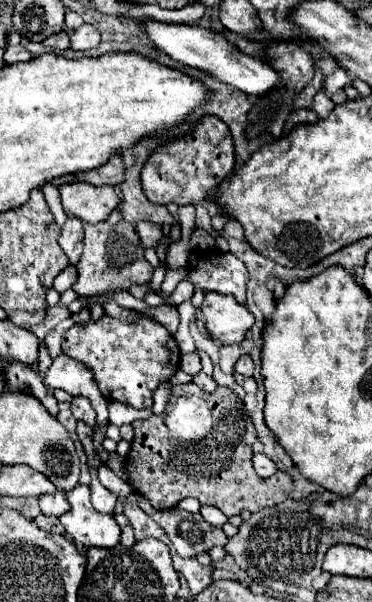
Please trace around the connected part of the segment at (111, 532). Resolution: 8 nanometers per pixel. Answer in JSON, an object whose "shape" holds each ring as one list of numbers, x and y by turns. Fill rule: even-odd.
{"shape":[[77,484,71,492,67,492,67,502,71,508,59,520,77,546,113,548,119,542,121,530,113,516,99,514,91,506,89,486]]}

